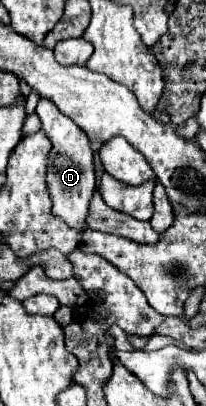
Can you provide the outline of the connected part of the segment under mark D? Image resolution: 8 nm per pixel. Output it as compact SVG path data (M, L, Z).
M41 98L37 104L37 114L43 124L43 132L53 142L53 150L47 160L47 184L53 200L53 214L65 220L73 228L85 228L87 210L91 196L95 192L95 174L93 174L93 150L89 136L67 116L59 112L59 108Z

